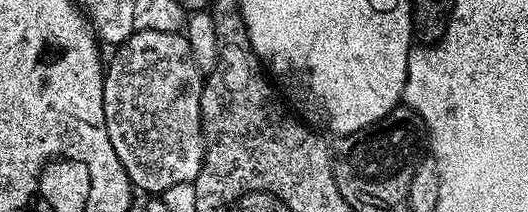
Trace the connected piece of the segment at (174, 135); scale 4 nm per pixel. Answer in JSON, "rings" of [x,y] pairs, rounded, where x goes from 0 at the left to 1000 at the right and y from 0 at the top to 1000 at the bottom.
{"rings":[[[278,142],[246,170],[235,198],[225,203],[218,236],[220,259],[214,264],[212,292],[208,274],[197,340],[193,491],[201,528],[201,623],[208,642],[208,679],[216,679],[216,717],[223,717],[223,755],[231,755],[252,882],[259,901],[275,896],[280,925],[309,925],[316,896],[330,887],[333,868],[369,863],[375,811],[386,769],[386,637],[379,627],[379,476],[383,472],[386,368],[379,344],[379,325],[367,302],[367,264],[360,245],[360,208],[354,179],[341,151],[324,160],[322,151]]]}

